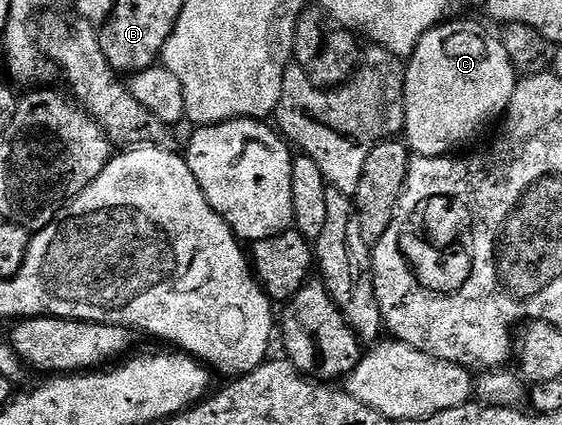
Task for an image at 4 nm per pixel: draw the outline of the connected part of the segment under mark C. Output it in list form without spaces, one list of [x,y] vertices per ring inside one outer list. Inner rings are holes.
[[[452,22],[430,29],[422,42],[418,42],[414,54],[406,64],[406,122],[403,135],[409,149],[418,156],[447,156],[455,153],[459,144],[478,135],[495,116],[500,118],[507,113],[517,83],[516,67],[493,33],[491,36],[488,32],[475,32],[472,28],[456,29]]]

